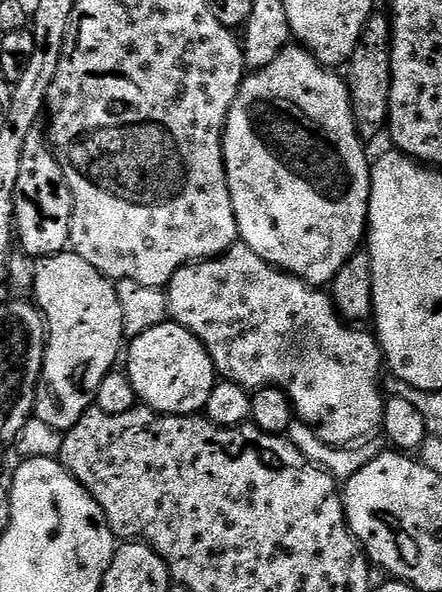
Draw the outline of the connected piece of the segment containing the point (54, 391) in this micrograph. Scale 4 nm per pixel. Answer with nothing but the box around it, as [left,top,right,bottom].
[31,252,125,432]

